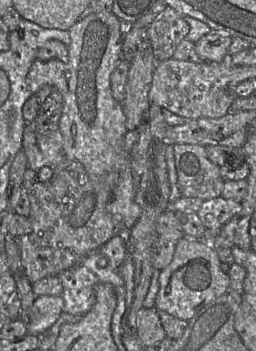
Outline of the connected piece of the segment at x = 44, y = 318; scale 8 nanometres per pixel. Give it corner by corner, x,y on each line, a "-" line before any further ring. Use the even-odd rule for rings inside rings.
62,295
36,297
27,323
27,333
43,335
58,320
63,312
63,306

